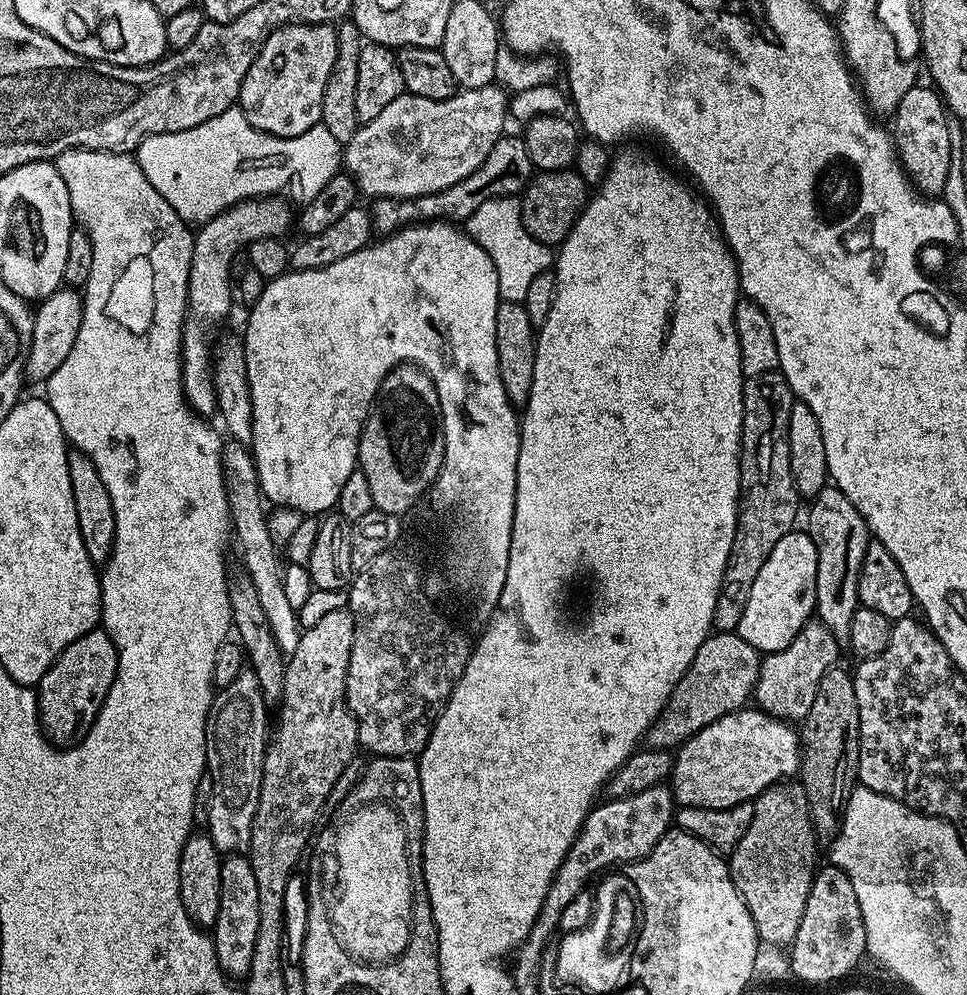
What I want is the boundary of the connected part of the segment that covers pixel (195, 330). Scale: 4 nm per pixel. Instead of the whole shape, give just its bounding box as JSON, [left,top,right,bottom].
[180,198,294,418]

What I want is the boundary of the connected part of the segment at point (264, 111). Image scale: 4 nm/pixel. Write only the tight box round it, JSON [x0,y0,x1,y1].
[238,24,338,138]

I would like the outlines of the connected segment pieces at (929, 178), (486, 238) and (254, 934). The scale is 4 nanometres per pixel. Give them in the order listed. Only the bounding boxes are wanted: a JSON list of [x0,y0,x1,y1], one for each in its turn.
[[890,86,950,198],[466,196,553,304],[210,855,258,978]]

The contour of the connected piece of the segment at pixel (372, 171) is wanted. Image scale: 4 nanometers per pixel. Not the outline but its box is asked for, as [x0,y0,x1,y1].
[342,82,508,200]

